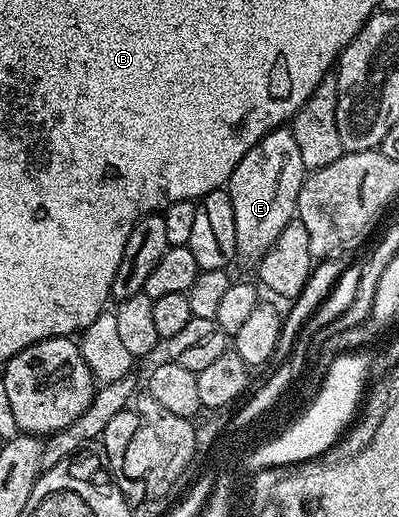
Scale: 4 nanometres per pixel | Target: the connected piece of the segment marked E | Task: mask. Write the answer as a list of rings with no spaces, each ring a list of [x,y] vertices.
[[[287,127],[273,129],[239,161],[239,166],[229,176],[227,188],[234,208],[236,247],[241,259],[260,260],[287,223],[294,220],[299,191],[306,176],[299,146]]]

